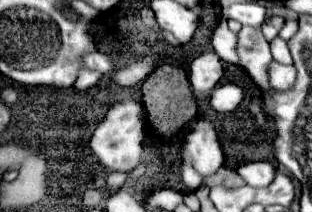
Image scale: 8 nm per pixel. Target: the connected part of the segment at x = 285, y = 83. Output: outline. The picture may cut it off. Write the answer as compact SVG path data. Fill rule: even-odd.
M276 60L270 62L268 80L270 80L270 86L274 90L288 90L294 84L294 78L296 78L294 66L284 66L284 64L276 62Z

